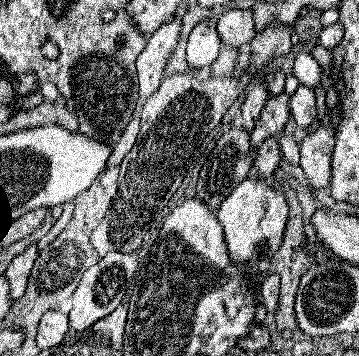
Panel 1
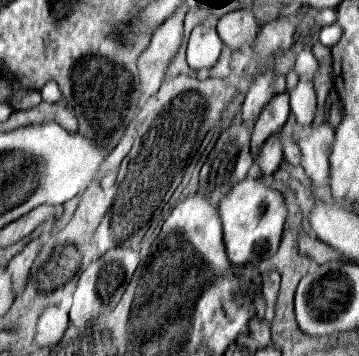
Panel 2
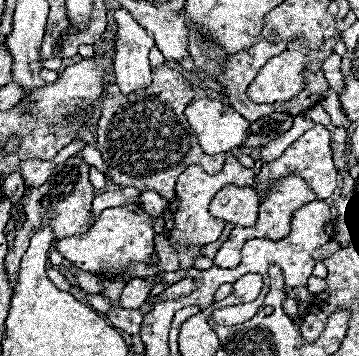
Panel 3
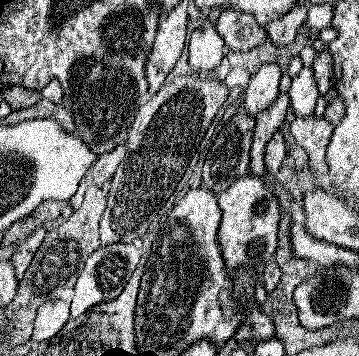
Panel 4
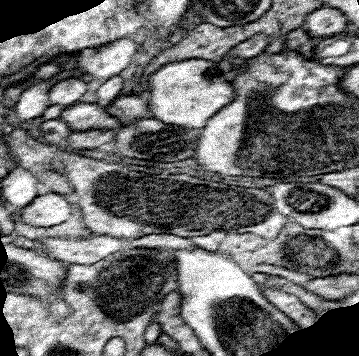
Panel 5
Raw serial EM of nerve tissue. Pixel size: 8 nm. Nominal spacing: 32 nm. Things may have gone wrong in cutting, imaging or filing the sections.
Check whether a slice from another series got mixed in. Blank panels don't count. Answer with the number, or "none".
3

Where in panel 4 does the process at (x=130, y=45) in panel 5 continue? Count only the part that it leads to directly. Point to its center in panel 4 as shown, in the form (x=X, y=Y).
(x=314, y=135)

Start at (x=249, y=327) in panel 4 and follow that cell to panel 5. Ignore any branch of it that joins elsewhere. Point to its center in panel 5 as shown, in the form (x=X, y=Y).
(x=300, y=39)

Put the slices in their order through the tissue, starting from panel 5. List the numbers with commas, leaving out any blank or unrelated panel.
5, 1, 2, 4

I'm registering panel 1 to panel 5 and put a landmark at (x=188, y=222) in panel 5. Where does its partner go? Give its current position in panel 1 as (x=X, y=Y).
(x=136, y=168)

